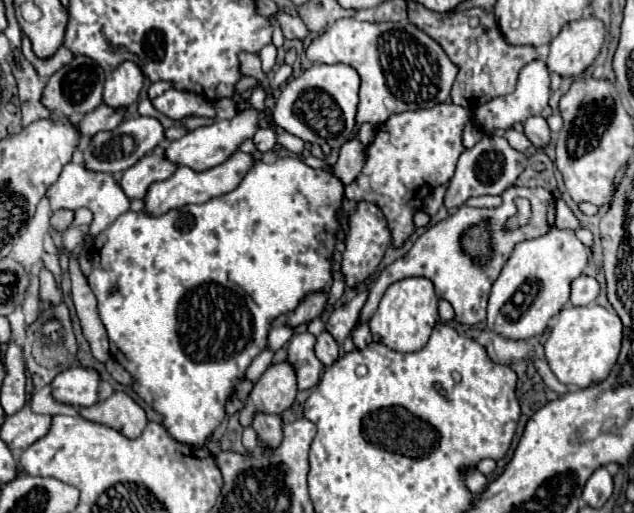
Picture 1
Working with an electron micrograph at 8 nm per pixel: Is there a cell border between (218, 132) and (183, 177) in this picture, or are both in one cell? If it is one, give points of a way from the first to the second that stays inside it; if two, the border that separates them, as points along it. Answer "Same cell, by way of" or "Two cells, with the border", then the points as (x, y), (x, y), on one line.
Two cells, with the border (178, 166), (186, 165), (195, 171), (206, 171), (221, 165), (221, 163), (225, 163), (231, 155), (234, 155), (239, 150)

